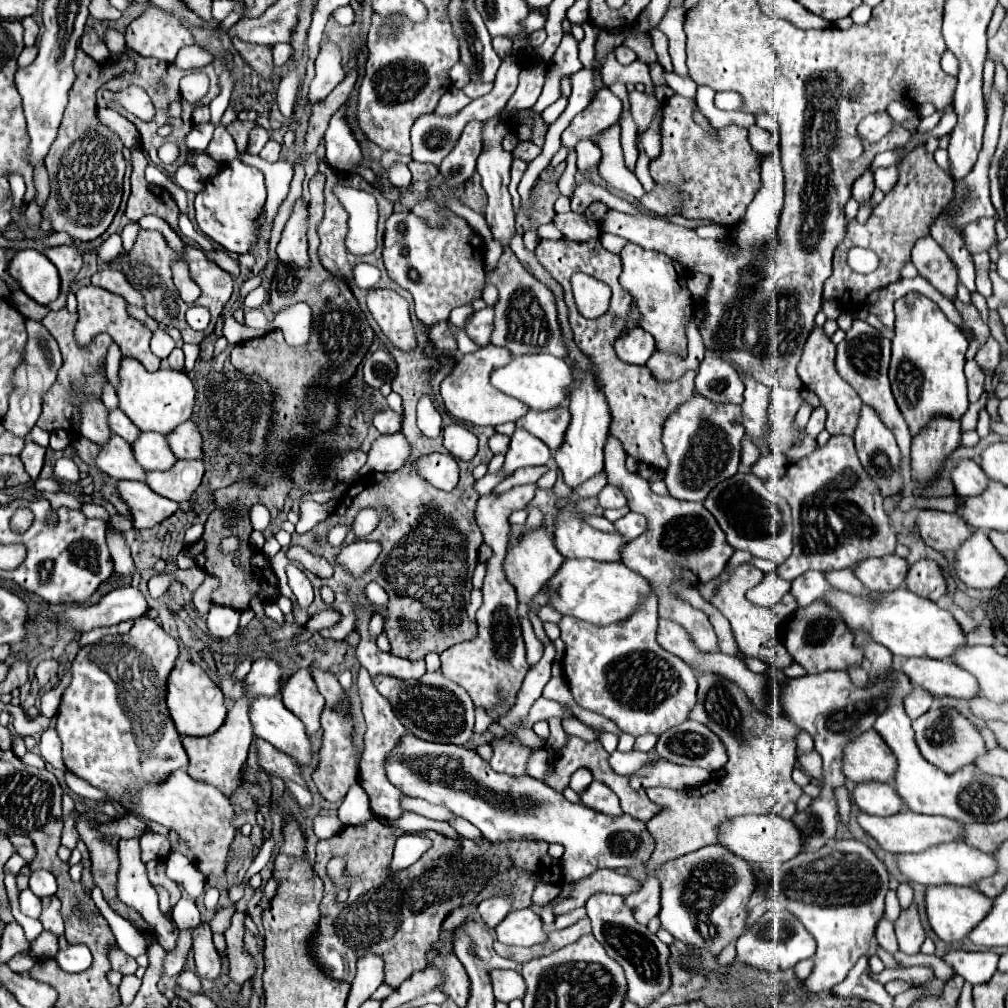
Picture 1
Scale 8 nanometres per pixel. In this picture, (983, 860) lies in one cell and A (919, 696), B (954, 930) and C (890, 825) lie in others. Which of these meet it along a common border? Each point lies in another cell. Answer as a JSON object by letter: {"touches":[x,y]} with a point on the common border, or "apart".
{"A":"apart","B":{"touches":[951,883]},"C":{"touches":[929,847]}}

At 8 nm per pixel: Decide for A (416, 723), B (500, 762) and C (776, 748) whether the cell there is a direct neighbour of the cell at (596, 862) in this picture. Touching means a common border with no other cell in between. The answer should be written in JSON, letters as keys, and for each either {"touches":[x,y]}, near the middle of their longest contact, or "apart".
{"A":{"touches":[437,742]},"B":{"touches":[504,772]},"C":{"touches":[653,840]}}

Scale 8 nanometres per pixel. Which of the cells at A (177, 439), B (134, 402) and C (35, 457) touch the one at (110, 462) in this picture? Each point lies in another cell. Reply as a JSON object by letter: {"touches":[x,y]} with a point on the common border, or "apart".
{"A":"apart","B":"apart","C":"apart"}

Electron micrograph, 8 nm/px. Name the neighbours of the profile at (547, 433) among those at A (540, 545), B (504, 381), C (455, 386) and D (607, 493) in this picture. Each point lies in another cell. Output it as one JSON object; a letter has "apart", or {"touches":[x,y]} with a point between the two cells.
{"A":"apart","B":{"touches":[547,409]},"C":{"touches":[522,416]},"D":"apart"}

